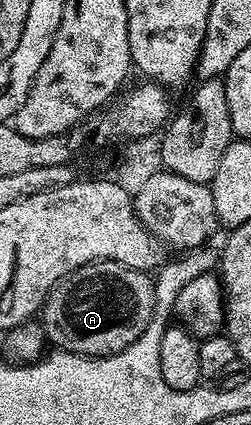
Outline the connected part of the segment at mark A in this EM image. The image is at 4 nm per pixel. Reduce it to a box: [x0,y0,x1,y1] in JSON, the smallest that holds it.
[42,259,155,355]

